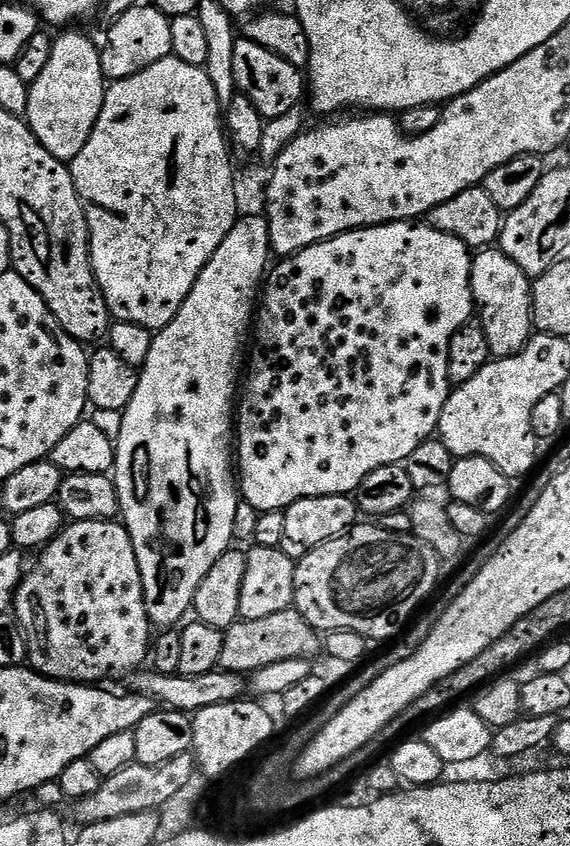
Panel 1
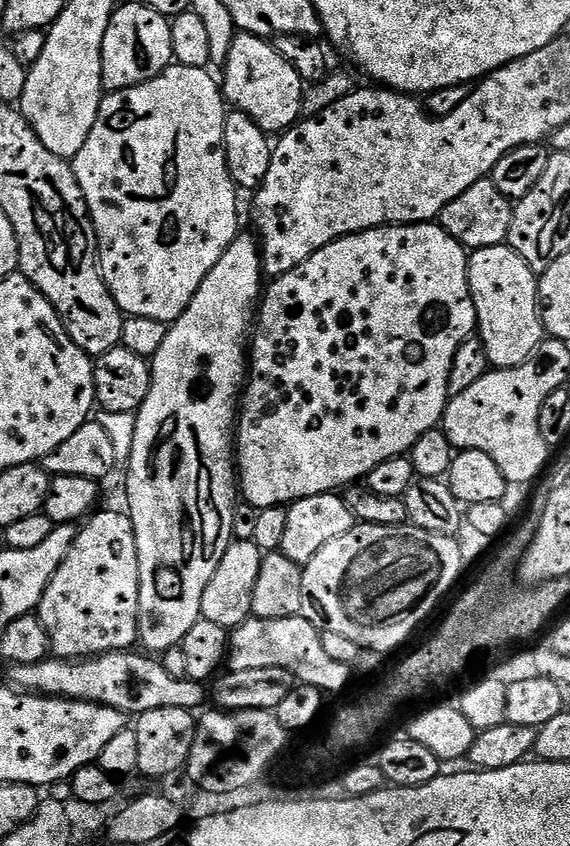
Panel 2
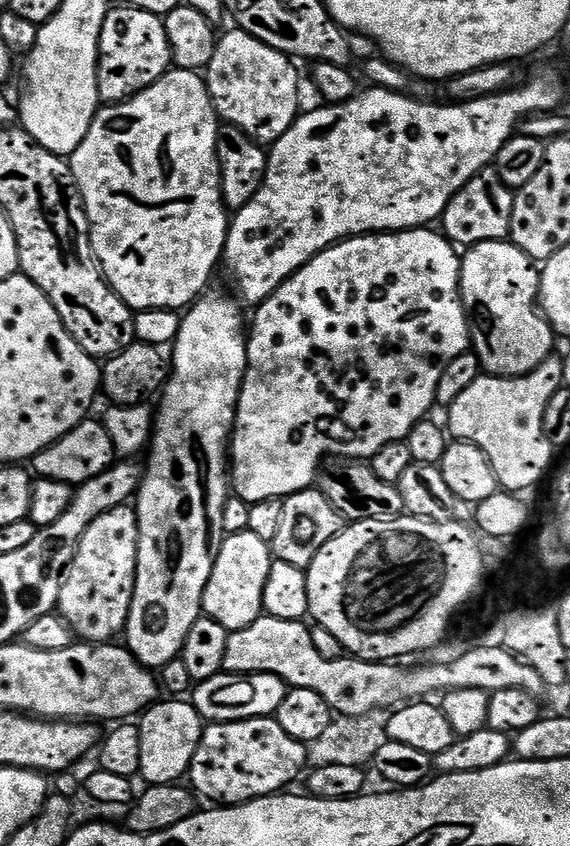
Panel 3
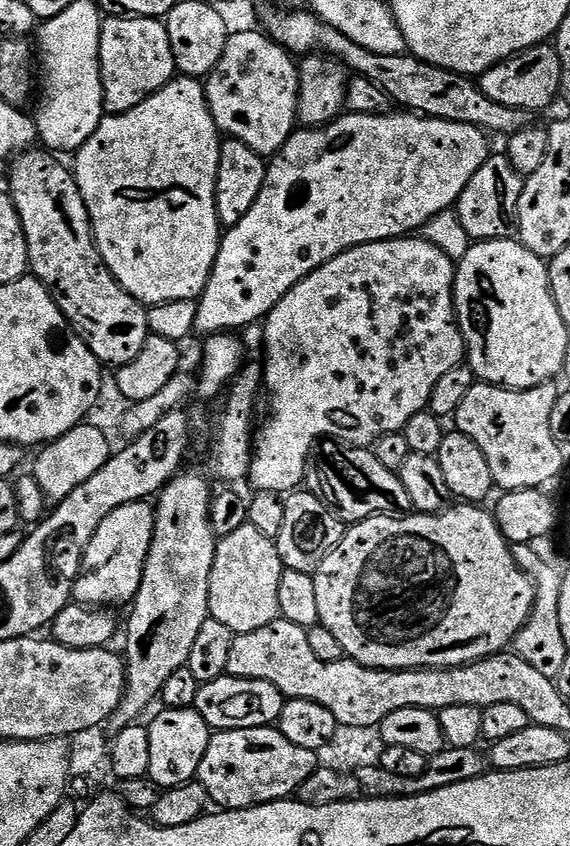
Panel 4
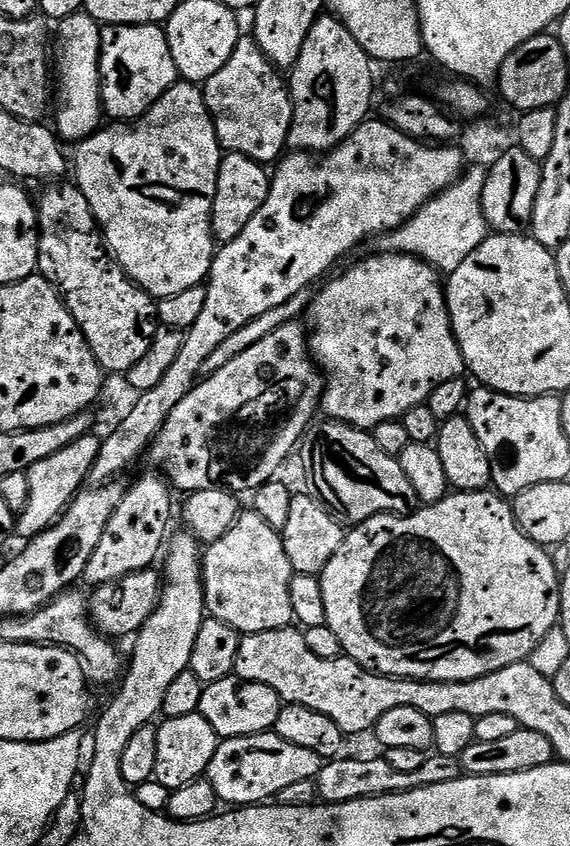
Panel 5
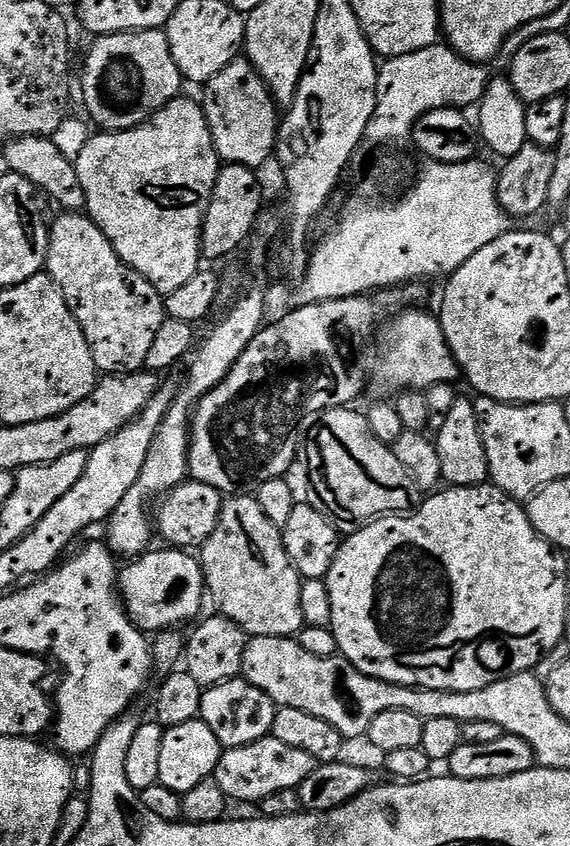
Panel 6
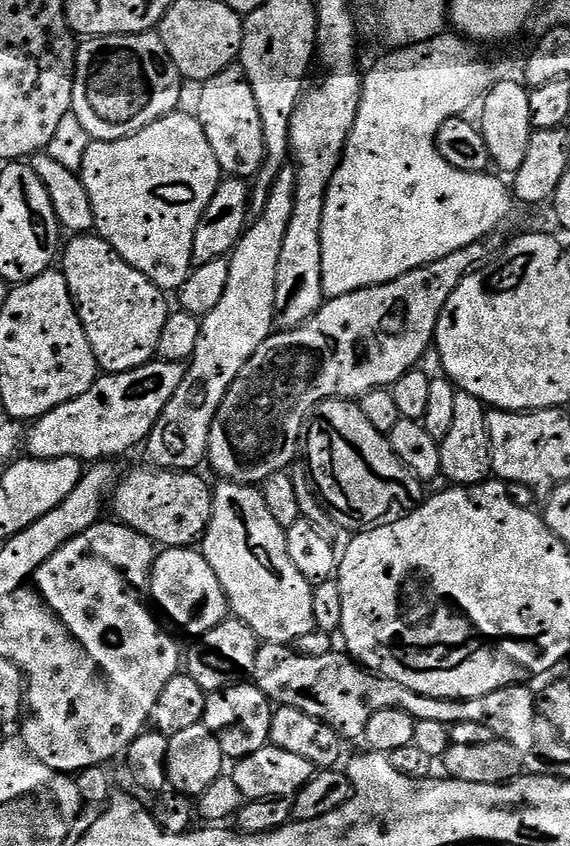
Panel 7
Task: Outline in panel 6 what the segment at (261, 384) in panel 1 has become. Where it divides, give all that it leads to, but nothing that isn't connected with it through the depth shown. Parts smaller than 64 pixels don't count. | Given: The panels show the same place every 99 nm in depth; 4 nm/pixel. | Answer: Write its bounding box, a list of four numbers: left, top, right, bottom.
[370,306,461,398]

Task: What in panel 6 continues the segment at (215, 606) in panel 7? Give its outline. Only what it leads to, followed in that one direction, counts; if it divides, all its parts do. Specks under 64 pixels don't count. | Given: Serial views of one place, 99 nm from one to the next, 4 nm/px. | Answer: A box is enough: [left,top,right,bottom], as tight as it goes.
[118,546,205,634]

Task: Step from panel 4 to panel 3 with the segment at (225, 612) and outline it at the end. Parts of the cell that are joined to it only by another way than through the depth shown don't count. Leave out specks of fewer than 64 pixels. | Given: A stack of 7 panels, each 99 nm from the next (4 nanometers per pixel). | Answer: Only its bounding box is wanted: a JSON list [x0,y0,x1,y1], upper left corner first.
[203,531,273,632]

